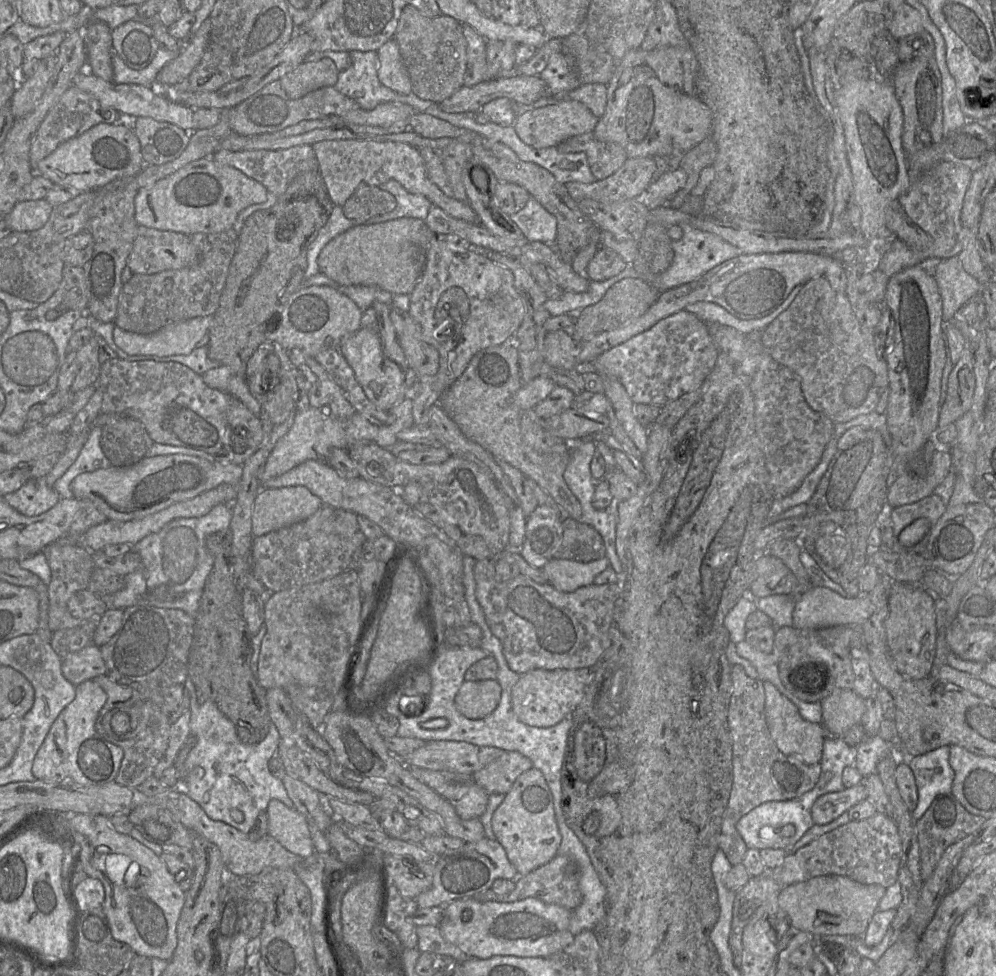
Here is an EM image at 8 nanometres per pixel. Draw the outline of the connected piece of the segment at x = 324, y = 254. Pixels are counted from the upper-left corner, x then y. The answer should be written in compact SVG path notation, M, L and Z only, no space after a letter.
M409 217L354 226L327 243L318 256L318 269L341 286L372 285L393 295L410 295L422 274L425 252L433 235L423 220Z

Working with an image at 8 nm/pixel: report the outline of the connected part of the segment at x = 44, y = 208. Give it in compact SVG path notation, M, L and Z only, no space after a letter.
M45 199L18 202L4 220L12 232L33 232L46 225L53 208Z

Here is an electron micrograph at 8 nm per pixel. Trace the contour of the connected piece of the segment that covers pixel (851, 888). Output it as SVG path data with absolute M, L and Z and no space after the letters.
M827 875L782 888L778 904L795 928L814 938L858 936L865 932L885 893L886 888L878 884L863 884L846 876Z

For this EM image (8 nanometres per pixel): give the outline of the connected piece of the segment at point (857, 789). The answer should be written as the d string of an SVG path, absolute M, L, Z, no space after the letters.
M864 780L861 784L845 788L840 792L820 796L811 808L811 817L816 825L826 825L843 813L848 812L855 804L866 799L867 792Z

